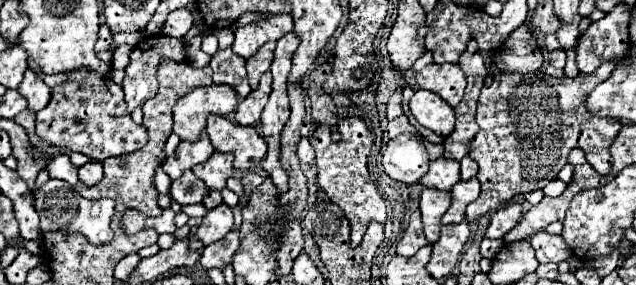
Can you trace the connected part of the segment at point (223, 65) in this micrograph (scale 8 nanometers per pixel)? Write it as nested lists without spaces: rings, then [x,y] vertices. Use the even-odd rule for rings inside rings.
[[[231,48],[219,50],[217,54],[219,56],[215,56],[209,64],[213,70],[213,84],[231,86],[239,94],[239,100],[243,100],[251,92],[245,72],[245,60],[239,54],[235,54]]]

